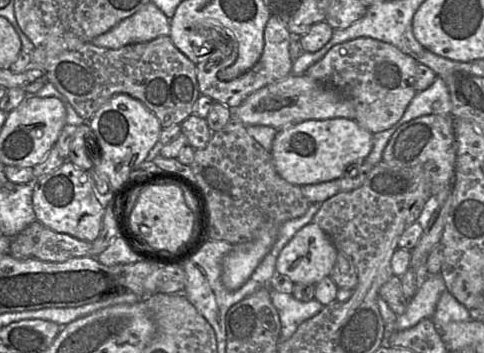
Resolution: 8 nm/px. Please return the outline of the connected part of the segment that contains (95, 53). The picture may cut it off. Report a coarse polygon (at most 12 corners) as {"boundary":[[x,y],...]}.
{"boundary":[[169,36],[35,48],[31,65],[89,122],[113,96],[162,129],[193,115],[196,65]]}

